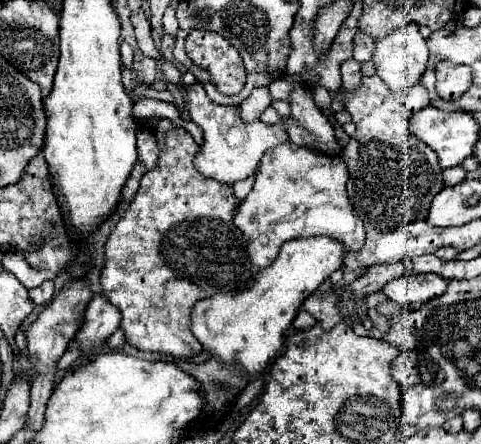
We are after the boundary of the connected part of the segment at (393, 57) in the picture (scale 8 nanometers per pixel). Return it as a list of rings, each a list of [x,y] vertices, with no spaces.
[[[407,24],[399,30],[395,30],[393,34],[375,42],[373,62],[377,68],[377,76],[389,86],[389,90],[393,90],[393,94],[401,94],[403,90],[413,88],[421,80],[421,76],[427,68],[427,60],[429,60],[427,44],[425,44],[425,38],[421,36],[417,24]]]

